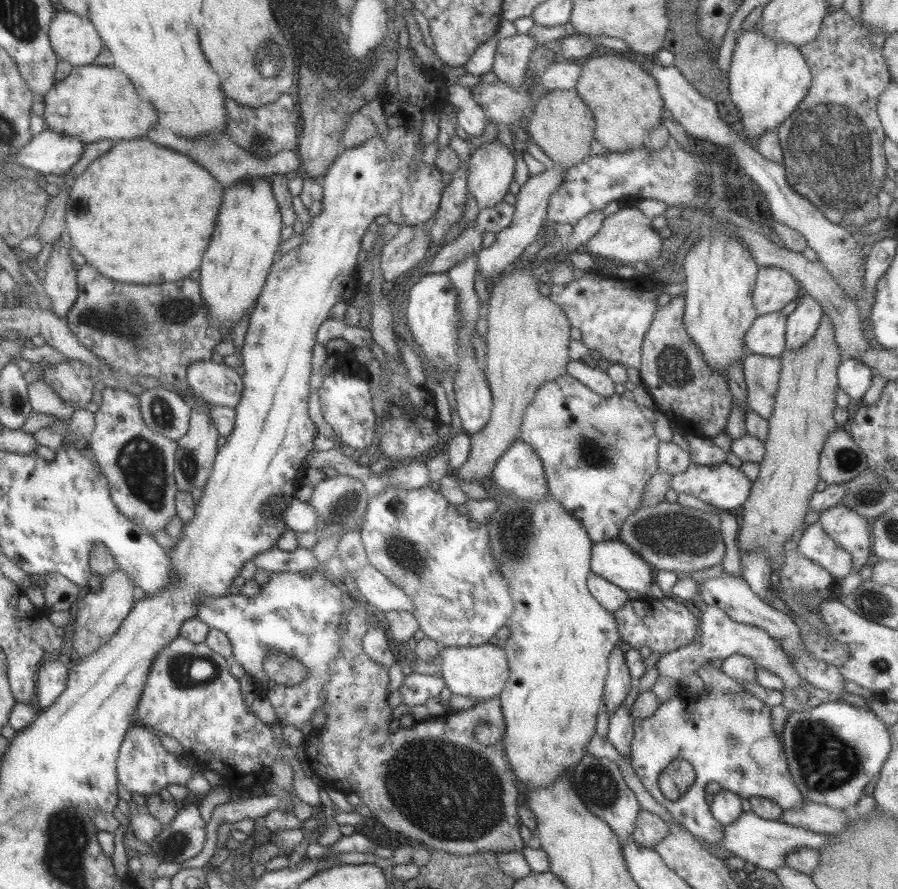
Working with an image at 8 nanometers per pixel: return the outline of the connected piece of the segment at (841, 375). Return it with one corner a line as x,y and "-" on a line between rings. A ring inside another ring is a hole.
846,357
837,368
836,378
838,386
845,391
852,402
855,402
862,398
871,386
871,369
859,359

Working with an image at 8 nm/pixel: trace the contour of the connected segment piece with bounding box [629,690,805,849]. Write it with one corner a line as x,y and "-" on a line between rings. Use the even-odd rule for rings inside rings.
679,691
676,696
666,702
661,702
652,716
639,719
634,718
633,737
629,745
630,765
641,781
645,790
665,807
672,818
681,824
687,832
695,838
701,838
711,847
719,849
723,839
724,826
714,820
710,808
704,805
704,787
709,782
717,783
721,789
734,792
741,798
761,796
774,802
782,811
796,808
804,802
804,796
797,790
791,779
782,742
775,734
770,718
770,706
750,693
742,692
739,699
729,699
728,696
711,696
705,693
700,696
688,696
-
674,758
682,758
689,762
695,772
695,782
683,794
675,799
667,799
659,791
659,774

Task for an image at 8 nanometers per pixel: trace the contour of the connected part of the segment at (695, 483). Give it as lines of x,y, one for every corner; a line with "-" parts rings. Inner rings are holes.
726,462
713,466
699,466
690,464
685,472
671,475
668,482
669,489
678,493
690,494
719,510
732,510
742,506
749,496
752,480
749,480
739,467
733,467

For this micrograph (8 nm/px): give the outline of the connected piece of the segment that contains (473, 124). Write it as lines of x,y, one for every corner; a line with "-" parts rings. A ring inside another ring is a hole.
452,84
447,89
447,100
456,112
455,120
465,133
479,137
487,124
486,114
475,102
472,92
467,87

